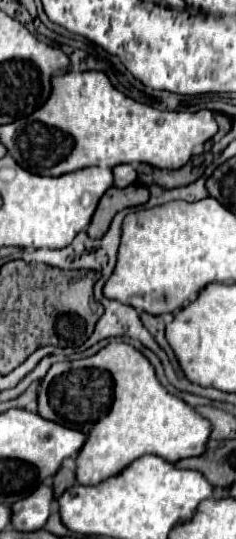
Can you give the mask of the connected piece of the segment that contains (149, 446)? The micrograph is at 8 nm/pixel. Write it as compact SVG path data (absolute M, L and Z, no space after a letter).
M114 342L102 348L98 354L82 360L64 360L50 368L46 378L40 384L38 392L38 414L46 420L54 420L68 428L86 432L88 440L82 446L82 452L76 456L78 484L96 486L112 476L122 474L134 460L146 454L162 456L170 462L178 462L190 456L200 456L206 450L206 444L212 434L212 424L200 416L194 406L172 396L156 378L156 370L150 360L138 352L132 344Z

